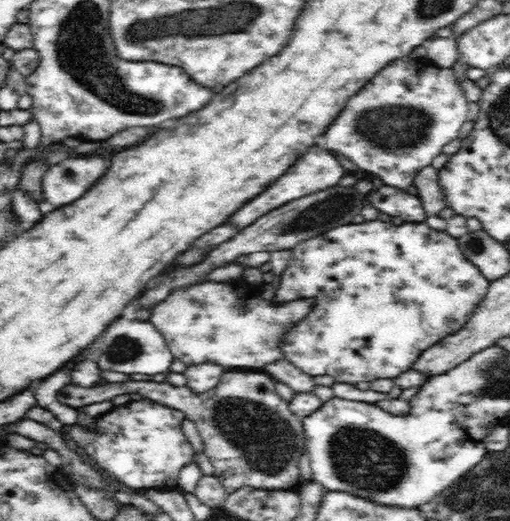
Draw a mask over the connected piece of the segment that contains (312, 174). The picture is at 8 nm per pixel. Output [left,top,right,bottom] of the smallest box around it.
[228,145,346,229]

